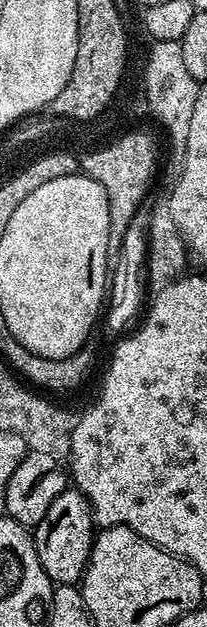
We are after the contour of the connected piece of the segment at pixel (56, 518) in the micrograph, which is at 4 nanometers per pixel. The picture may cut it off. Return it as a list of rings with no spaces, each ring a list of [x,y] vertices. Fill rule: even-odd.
[[[66,489],[58,497],[54,497],[50,509],[34,527],[38,561],[42,561],[42,569],[46,569],[53,584],[76,585],[81,582],[84,568],[92,558],[94,532],[97,527],[92,515],[92,506],[80,491]]]

